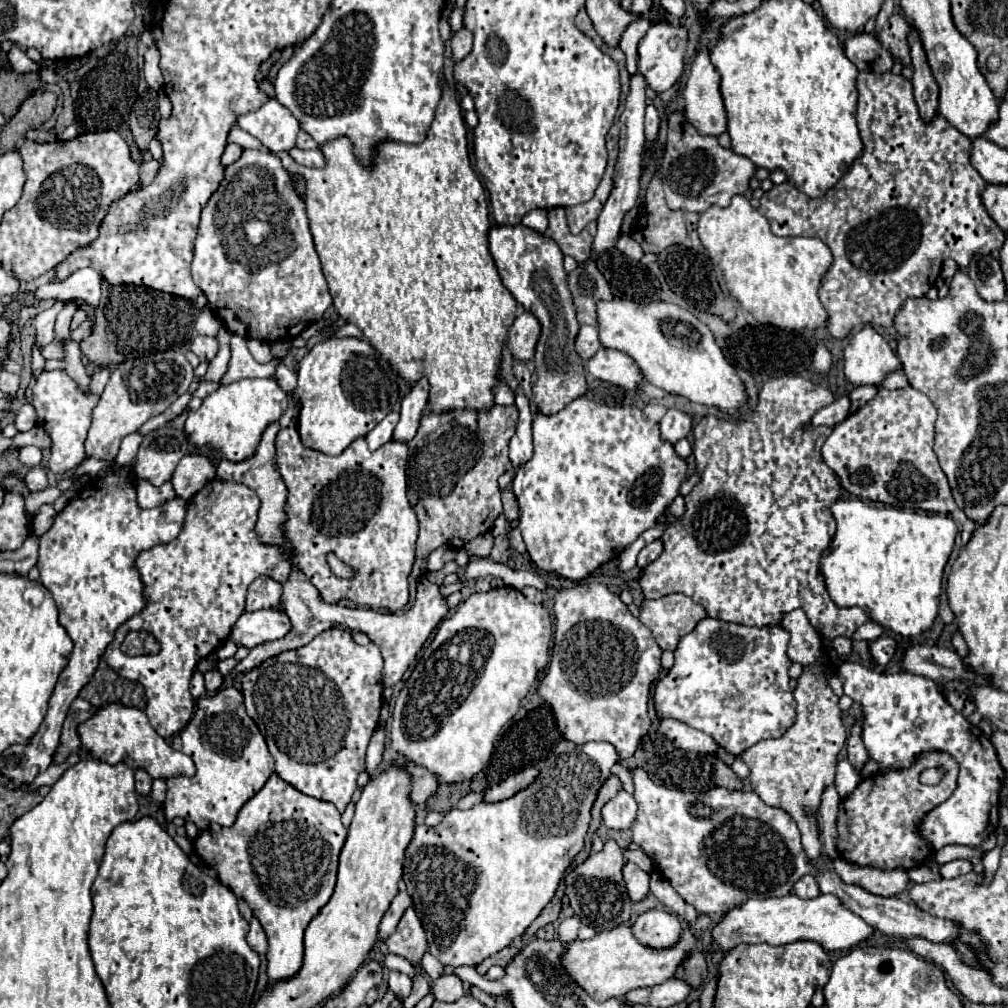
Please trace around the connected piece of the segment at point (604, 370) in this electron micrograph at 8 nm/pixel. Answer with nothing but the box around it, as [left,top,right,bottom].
[588,348,644,390]

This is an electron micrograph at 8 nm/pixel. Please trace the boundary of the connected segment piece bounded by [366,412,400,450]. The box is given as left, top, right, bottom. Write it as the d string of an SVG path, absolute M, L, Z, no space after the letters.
M390 412L382 422L376 424L376 428L366 436L370 450L376 450L382 444L386 444L386 442L392 440L392 432L394 432L394 426L398 424L398 418L400 418L398 412Z

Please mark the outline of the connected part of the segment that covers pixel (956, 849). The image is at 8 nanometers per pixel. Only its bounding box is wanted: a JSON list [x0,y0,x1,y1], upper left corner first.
[935,844,984,874]

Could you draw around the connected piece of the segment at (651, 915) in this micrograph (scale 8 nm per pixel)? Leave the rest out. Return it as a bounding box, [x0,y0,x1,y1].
[632,908,682,948]

